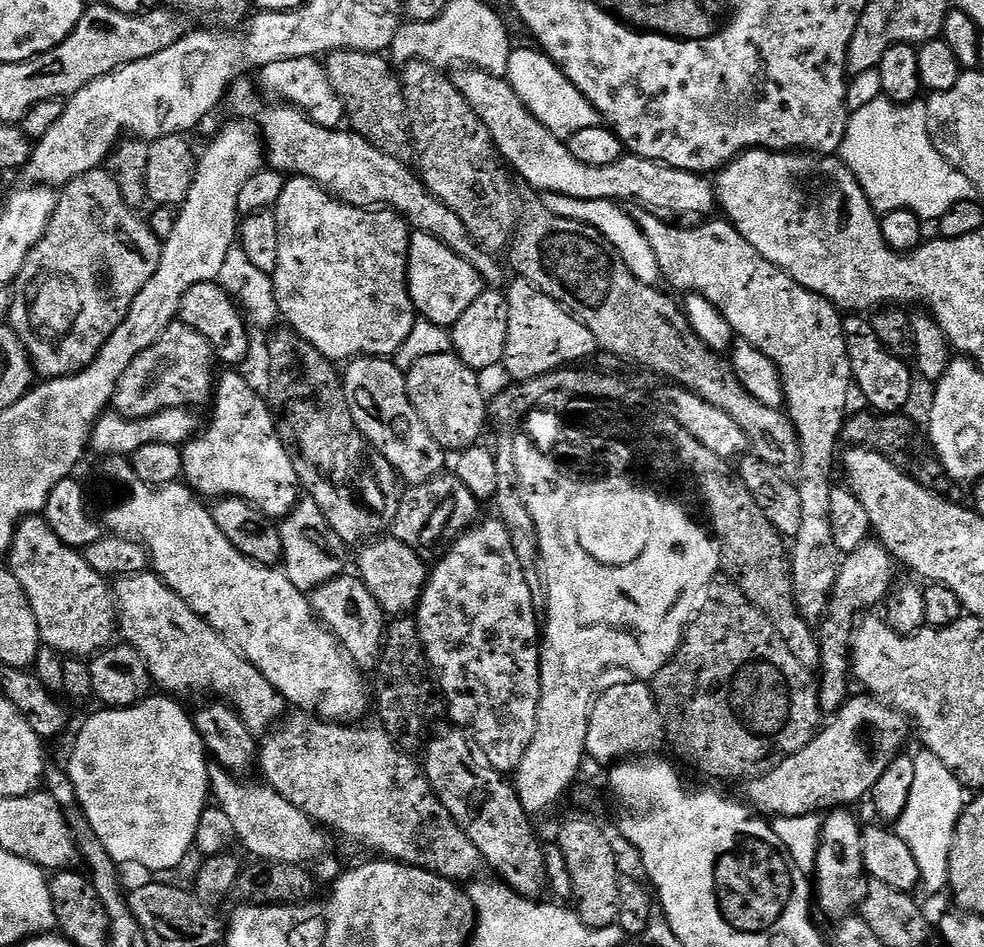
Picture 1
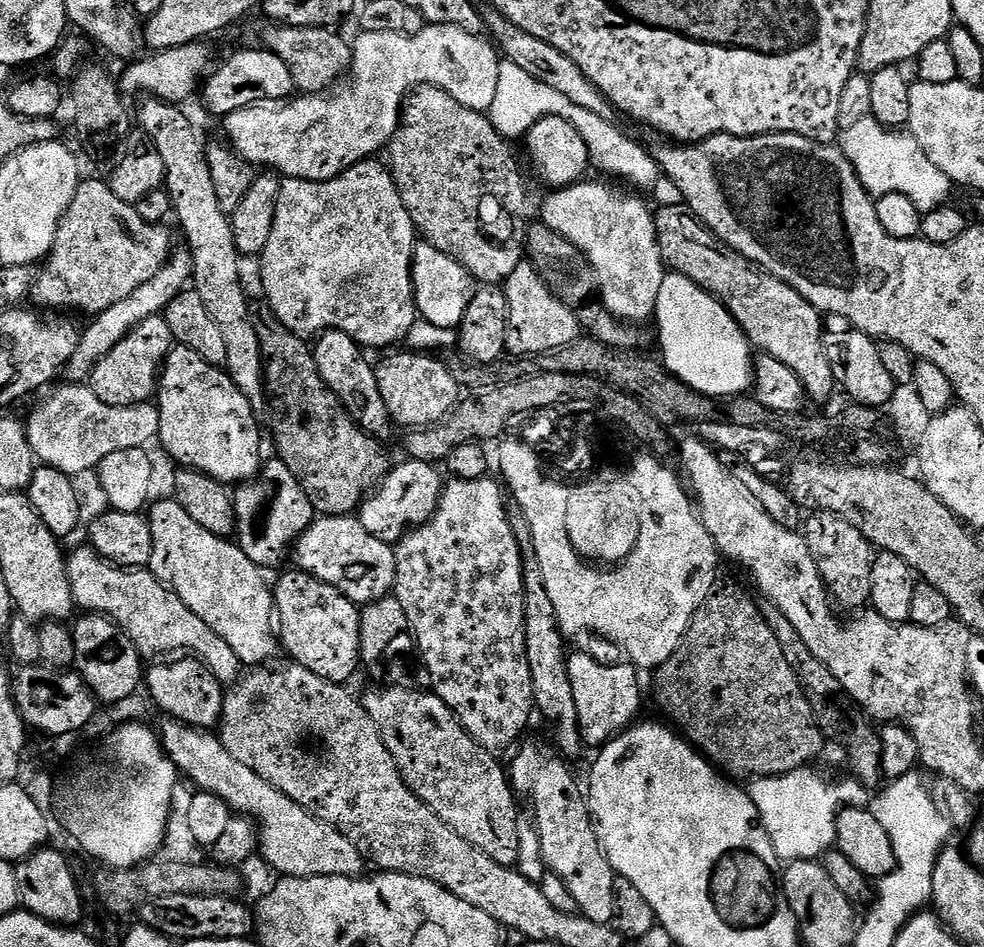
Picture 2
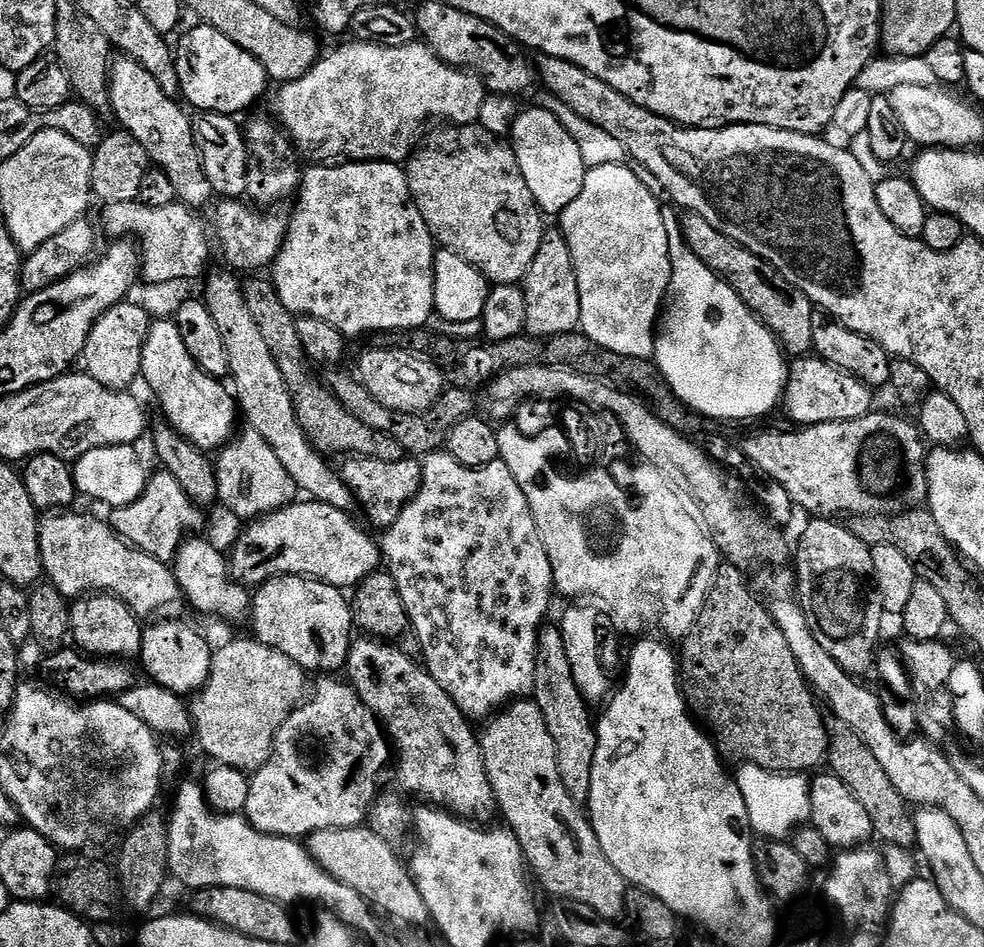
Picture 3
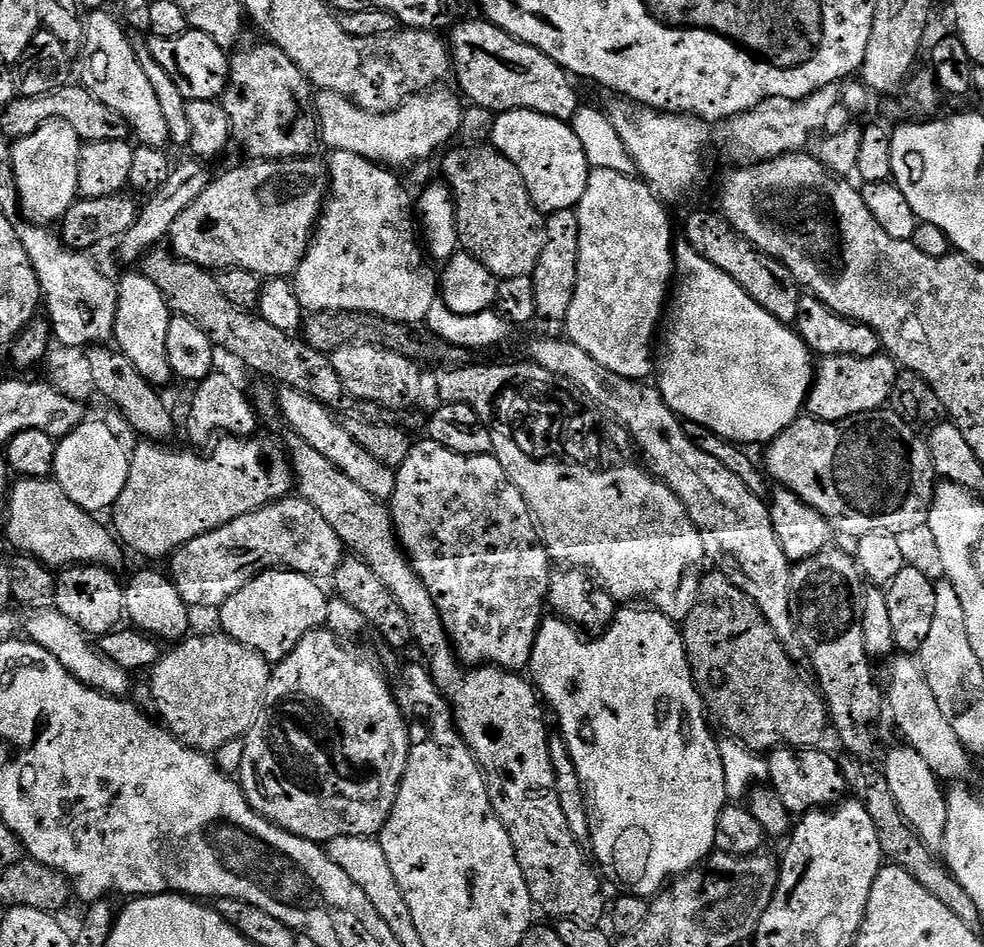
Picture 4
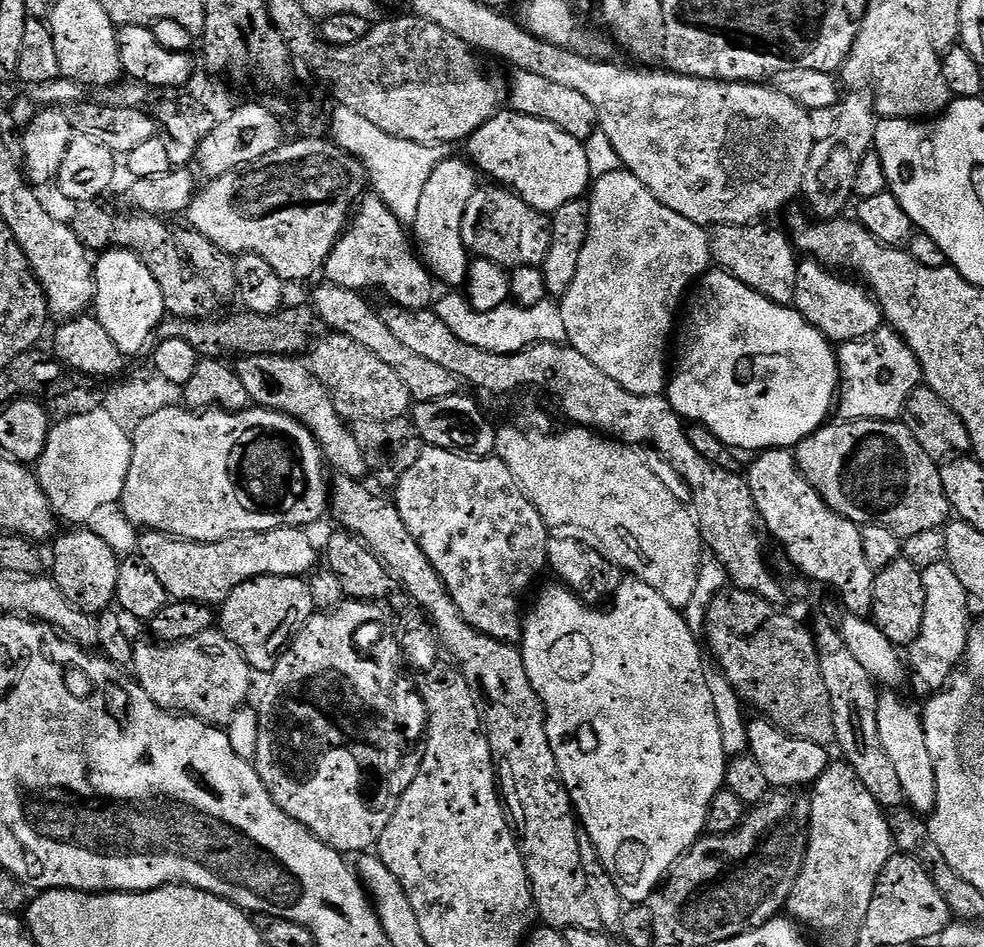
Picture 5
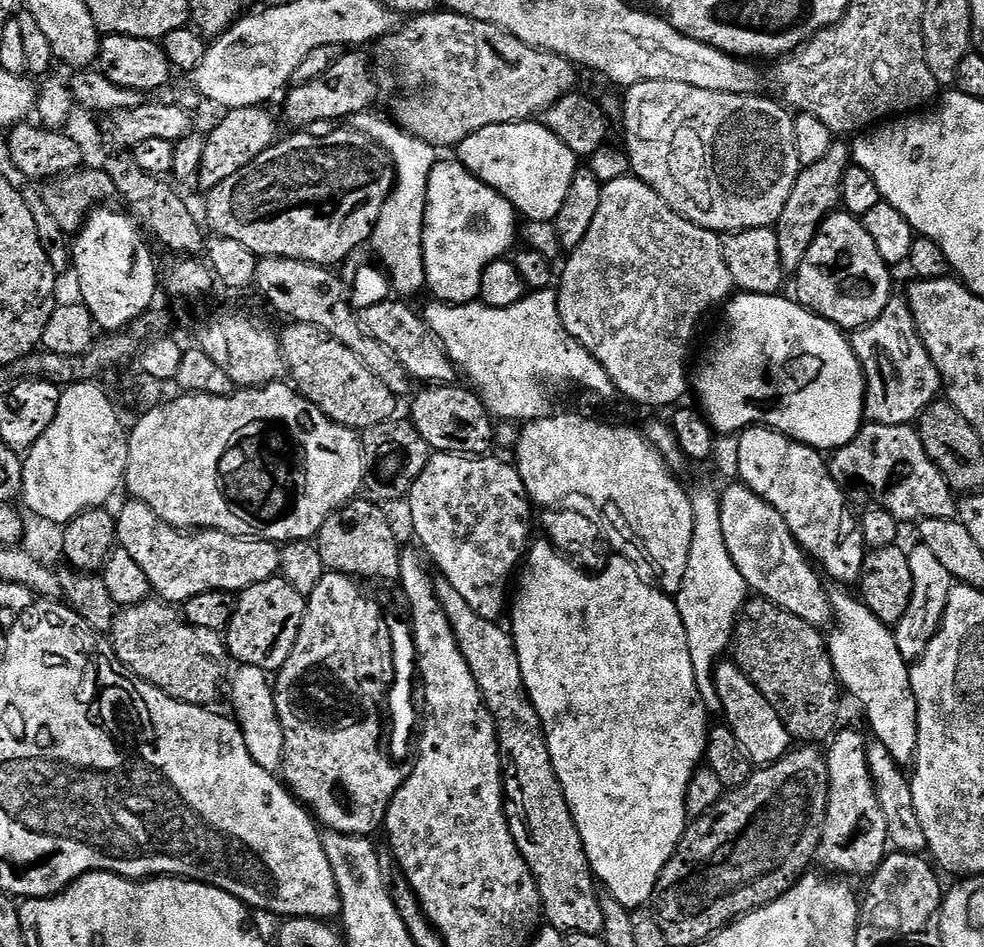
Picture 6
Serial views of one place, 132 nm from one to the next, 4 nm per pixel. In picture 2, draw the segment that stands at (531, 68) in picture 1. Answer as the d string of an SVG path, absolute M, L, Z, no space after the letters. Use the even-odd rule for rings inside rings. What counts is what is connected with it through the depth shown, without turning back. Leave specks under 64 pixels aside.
M501 59L500 61L498 95L494 97L494 106L486 115L492 125L512 142L526 137L540 119L547 116L564 118L585 139L593 169L601 168L602 171L609 172L612 176L622 176L642 188L652 188L659 180L662 180L661 170L656 165L656 159L652 156L651 151L635 144L622 129L615 128L612 120L603 120L598 114L592 114L590 110L576 106L574 102L570 102L570 98L566 98L553 87L546 86L546 82L540 82L533 75L526 74L526 70L514 66L514 62L509 60Z

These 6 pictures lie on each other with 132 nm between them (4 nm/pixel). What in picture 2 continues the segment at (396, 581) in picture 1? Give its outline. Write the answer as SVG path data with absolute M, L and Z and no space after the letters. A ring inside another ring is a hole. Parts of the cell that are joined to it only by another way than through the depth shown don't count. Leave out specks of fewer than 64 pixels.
M355 515L320 516L304 531L294 548L295 567L334 586L357 606L393 595L396 587L395 547L370 534Z

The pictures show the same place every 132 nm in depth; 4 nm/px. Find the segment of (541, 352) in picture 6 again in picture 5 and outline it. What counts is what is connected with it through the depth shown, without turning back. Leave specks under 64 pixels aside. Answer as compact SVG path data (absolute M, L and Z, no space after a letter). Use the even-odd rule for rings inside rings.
M452 290L449 292L452 292L449 296L444 296L441 300L439 297L435 301L434 311L438 314L438 318L442 318L442 322L446 322L446 326L450 326L450 330L454 330L454 334L458 334L458 338L462 338L462 342L470 342L470 346L490 350L494 354L510 354L511 352L520 352L524 348L529 348L531 344L563 344L568 339L566 322L562 322L560 305L551 299L543 300L538 306L530 306L529 308L521 308L506 303L498 310L479 312L472 308L461 293L460 296L456 293L459 291Z

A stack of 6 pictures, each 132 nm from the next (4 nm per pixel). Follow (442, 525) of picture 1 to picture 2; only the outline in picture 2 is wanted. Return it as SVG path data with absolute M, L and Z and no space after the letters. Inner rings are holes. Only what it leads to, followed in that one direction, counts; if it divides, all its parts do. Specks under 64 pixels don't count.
M411 458L405 461L405 464L400 464L397 468L395 465L389 471L380 487L375 489L358 509L362 526L366 526L366 530L374 534L374 538L393 546L400 543L405 532L419 528L436 513L446 483L445 477L440 477L441 469L437 465Z

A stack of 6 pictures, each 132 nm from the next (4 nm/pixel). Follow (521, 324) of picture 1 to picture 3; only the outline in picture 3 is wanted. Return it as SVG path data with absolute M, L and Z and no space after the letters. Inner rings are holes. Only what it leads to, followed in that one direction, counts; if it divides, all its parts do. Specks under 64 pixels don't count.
M552 226L545 231L544 240L538 246L538 254L534 254L534 262L530 262L530 270L523 278L522 287L526 306L523 331L527 335L547 338L579 329L578 282L564 234L559 227Z

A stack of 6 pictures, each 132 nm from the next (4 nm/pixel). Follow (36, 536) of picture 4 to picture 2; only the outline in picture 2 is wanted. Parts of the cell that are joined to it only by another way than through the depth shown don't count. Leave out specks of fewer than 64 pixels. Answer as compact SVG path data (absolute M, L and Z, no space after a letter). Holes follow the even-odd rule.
M90 546L83 547L78 549L73 556L71 553L66 560L72 596L76 600L77 609L88 614L108 617L124 631L126 638L130 638L134 642L141 657L164 658L167 657L164 656L167 652L191 654L193 657L203 660L204 665L214 674L214 678L220 680L221 684L231 686L240 679L242 665L238 654L234 654L234 650L230 650L230 645L223 638L218 638L218 634L214 634L214 630L210 630L210 626L206 626L206 622L202 622L202 618L198 618L198 614L194 614L194 610L190 610L190 606L186 606L186 602L182 602L182 598L178 598L178 594L174 594L153 572L117 568L109 560L103 560Z

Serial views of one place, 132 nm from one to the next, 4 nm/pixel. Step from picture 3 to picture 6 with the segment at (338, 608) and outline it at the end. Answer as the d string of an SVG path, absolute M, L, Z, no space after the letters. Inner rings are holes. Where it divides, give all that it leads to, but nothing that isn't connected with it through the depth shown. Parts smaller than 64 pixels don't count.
M273 578L258 582L236 596L236 609L226 629L228 655L237 665L258 666L258 670L269 674L280 671L290 658L294 642L298 642L298 630L302 630L308 601L290 582Z

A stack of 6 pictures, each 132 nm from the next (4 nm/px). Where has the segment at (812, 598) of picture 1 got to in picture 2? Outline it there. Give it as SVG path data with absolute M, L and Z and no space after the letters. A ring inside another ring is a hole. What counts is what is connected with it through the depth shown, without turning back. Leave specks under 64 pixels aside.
M683 203L657 207L654 219L665 265L709 292L735 318L753 349L770 354L770 358L778 358L778 362L790 366L790 370L798 374L809 401L826 403L838 385L828 351L824 348L826 327L820 321L823 319L819 310L806 302L798 290L719 240Z

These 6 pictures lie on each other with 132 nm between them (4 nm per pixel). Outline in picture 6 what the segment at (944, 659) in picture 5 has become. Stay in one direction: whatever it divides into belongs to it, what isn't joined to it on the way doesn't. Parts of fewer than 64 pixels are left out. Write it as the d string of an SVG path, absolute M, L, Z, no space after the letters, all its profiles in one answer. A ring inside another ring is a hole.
M921 543L915 545L916 549L908 552L910 562L910 575L914 577L914 594L910 594L910 606L906 614L894 626L894 635L898 654L909 662L915 662L928 649L928 643L934 638L934 634L940 629L940 623L946 610L946 602L950 598L954 587L954 581L950 570L938 562L938 558L926 546Z

